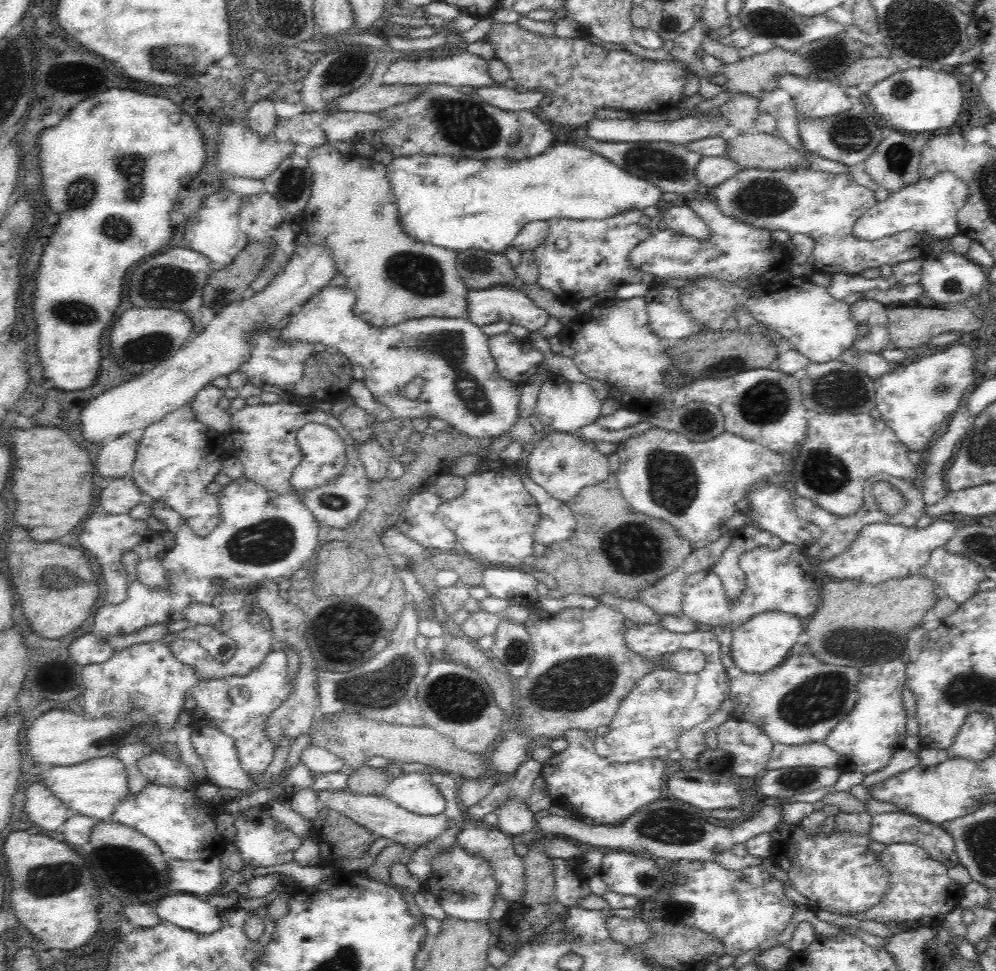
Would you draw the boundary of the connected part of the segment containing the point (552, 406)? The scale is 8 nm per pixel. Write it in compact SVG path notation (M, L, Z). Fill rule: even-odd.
M546 380L538 394L535 416L545 425L556 432L572 433L584 426L595 423L601 416L603 402L598 400L595 392L586 382L558 382Z

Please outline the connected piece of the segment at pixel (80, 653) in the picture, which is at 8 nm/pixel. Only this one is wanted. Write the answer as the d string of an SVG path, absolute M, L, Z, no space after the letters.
M84 634L68 646L68 656L79 668L106 662L112 653L113 648L108 646L104 638L100 639L92 634Z

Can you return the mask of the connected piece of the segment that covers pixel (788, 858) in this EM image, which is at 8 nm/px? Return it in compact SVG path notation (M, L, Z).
M781 822L779 825L776 825L774 829L770 832L770 836L772 837L771 844L771 854L769 855L772 861L780 868L784 868L784 870L790 875L790 879L794 884L795 890L798 893L804 895L807 899L810 900L810 910L815 911L828 911L836 914L846 914L846 913L860 913L864 912L864 910L868 910L870 906L876 906L880 902L880 898L884 898L886 892L888 892L888 868L880 865L879 854L870 851L867 848L867 845L872 841L870 838L866 836L856 836L855 834L836 834L835 829L832 834L824 835L824 832L821 831L820 835L814 837L812 839L806 839L804 837L804 833L800 828L799 824L786 824L785 822Z

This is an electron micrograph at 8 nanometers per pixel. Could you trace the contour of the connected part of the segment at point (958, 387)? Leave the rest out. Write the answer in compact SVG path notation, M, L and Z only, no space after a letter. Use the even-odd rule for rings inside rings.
M964 344L942 348L915 363L894 364L888 374L875 382L882 421L909 450L923 452L973 389L969 390L976 366L972 350Z

